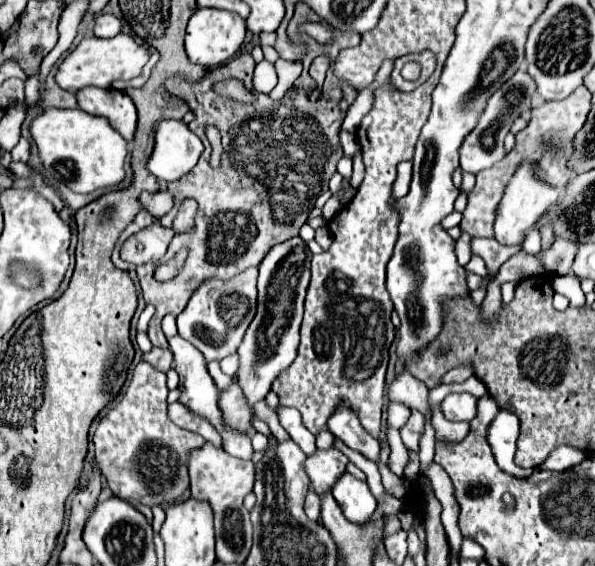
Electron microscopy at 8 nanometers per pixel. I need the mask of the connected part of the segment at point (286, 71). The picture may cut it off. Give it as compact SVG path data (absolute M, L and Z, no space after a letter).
M279 59L275 63L275 69L277 69L279 81L277 81L275 89L269 93L269 97L279 101L285 95L285 91L293 85L293 81L301 75L301 63L299 61L283 61L283 59Z

